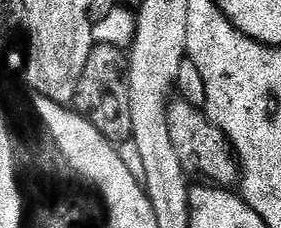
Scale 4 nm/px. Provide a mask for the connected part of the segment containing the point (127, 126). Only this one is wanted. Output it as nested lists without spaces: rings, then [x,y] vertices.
[[[95,43],[84,65],[84,73],[78,82],[78,92],[73,102],[78,114],[100,129],[102,136],[115,145],[129,140],[132,133],[132,101],[128,101],[127,66],[128,55],[123,48]]]

